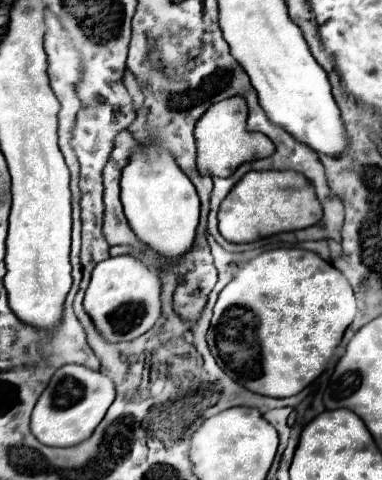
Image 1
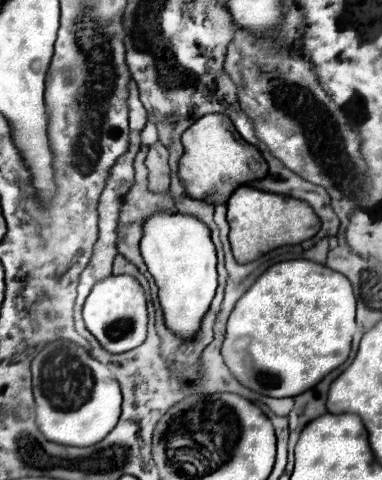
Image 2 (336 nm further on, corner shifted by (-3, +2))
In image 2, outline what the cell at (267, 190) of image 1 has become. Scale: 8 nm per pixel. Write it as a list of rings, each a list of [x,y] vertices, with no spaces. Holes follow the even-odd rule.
[[[240,186],[238,190],[234,190],[234,194],[226,202],[226,208],[226,220],[230,224],[230,246],[236,262],[240,264],[248,264],[274,248],[300,244],[320,230],[318,216],[302,200],[262,192],[250,186]]]

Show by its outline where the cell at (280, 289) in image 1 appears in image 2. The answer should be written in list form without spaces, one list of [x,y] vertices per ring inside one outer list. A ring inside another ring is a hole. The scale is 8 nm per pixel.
[[[310,260],[270,266],[236,302],[228,318],[222,356],[246,388],[272,396],[298,396],[348,360],[356,332],[356,296],[350,280]]]

